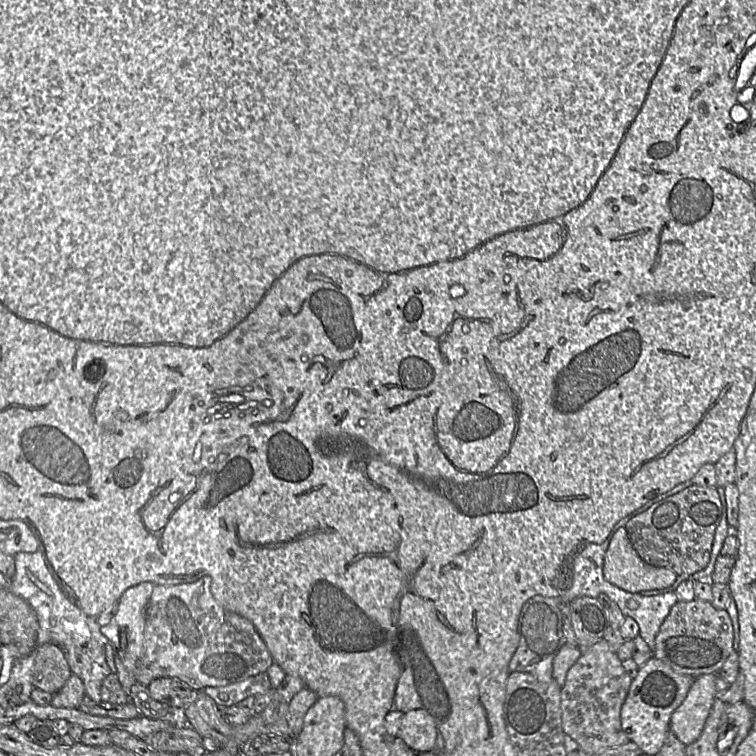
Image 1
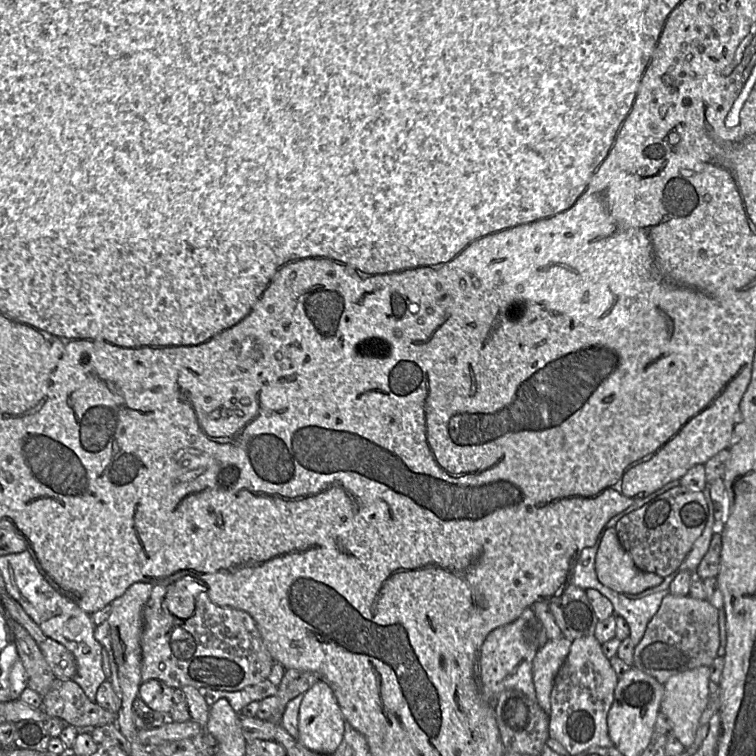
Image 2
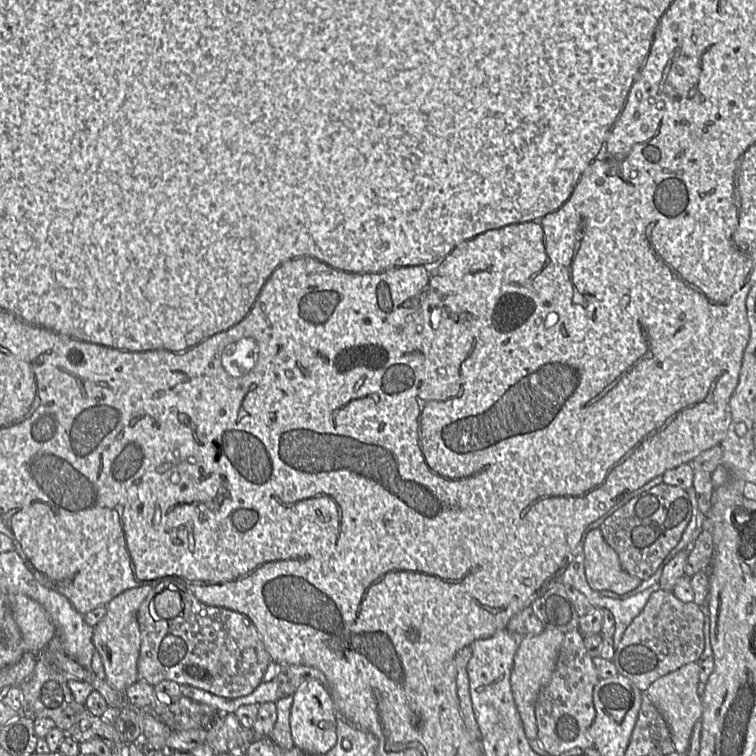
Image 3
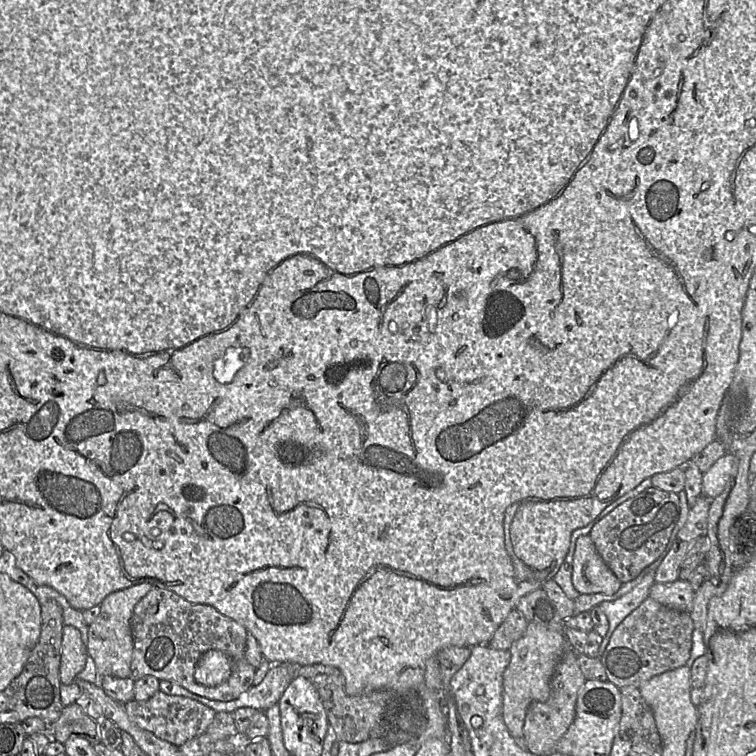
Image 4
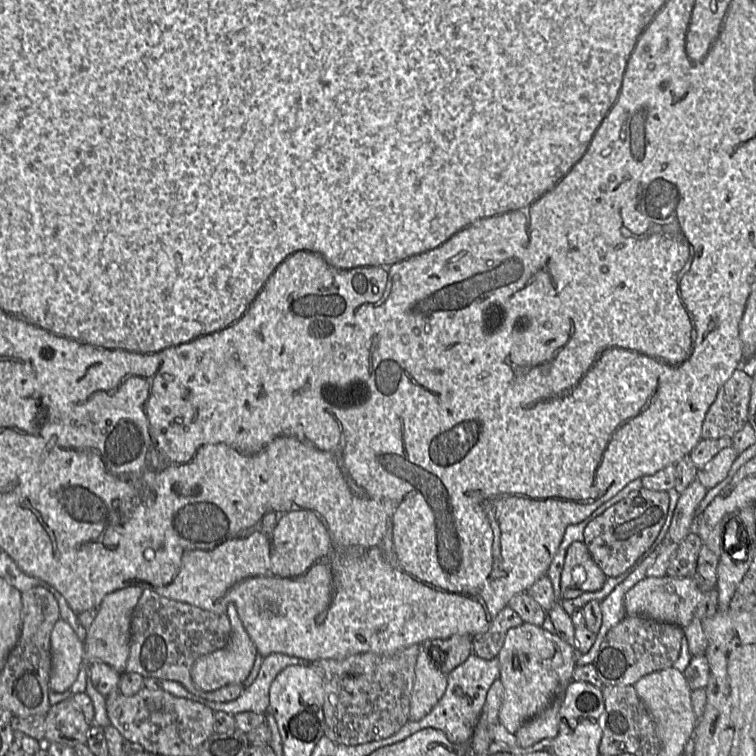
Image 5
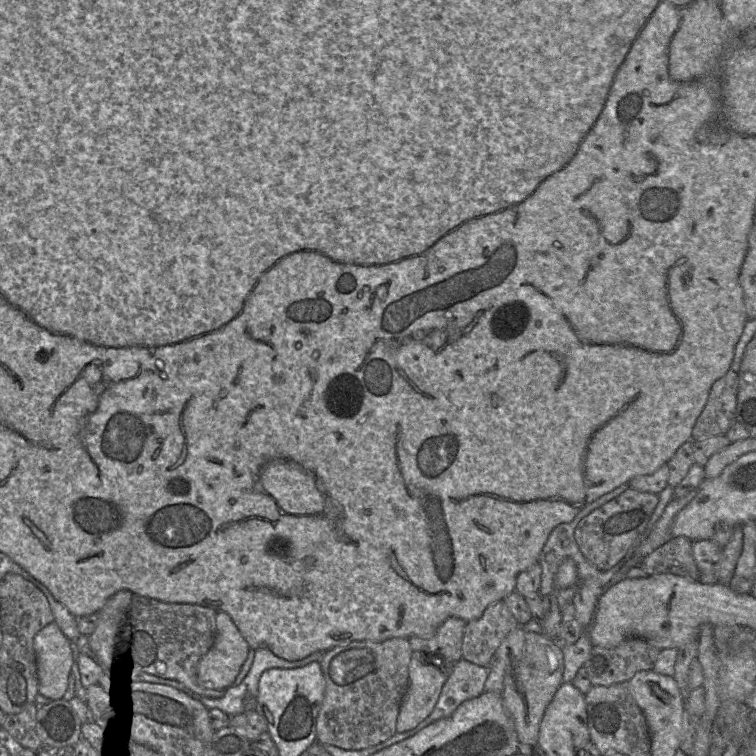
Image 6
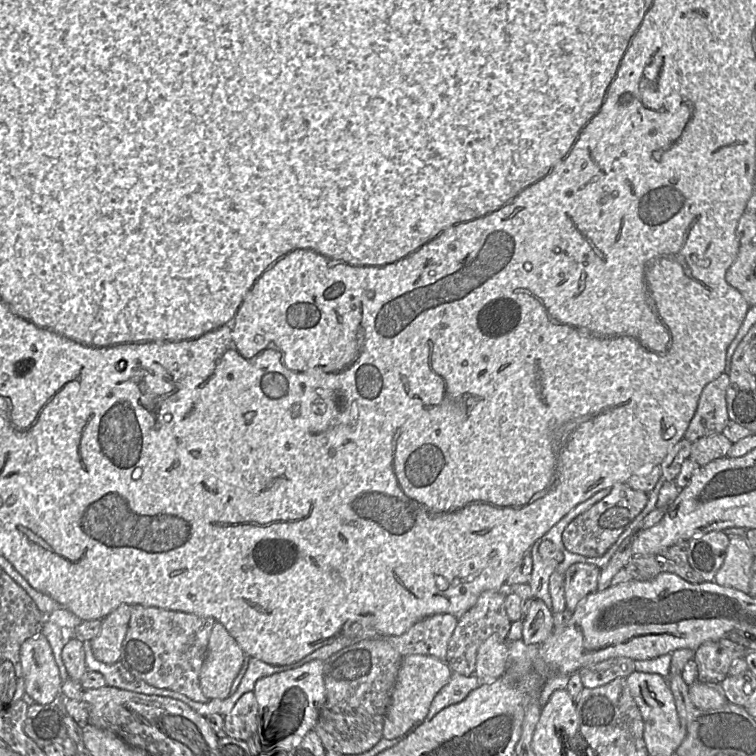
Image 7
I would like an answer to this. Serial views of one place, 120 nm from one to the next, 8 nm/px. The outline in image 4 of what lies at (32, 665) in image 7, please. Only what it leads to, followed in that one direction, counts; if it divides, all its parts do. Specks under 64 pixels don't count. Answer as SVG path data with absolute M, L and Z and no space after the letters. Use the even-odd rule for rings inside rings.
M63 626L61 661L59 669L60 681L63 685L71 684L84 669L88 653L81 640L79 630L73 626Z

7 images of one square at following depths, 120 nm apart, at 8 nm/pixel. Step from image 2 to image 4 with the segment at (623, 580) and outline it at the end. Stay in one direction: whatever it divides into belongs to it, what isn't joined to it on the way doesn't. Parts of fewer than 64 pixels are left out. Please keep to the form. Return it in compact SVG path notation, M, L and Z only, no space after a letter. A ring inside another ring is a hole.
M589 534L576 540L572 583L579 594L612 595L622 585L598 553Z

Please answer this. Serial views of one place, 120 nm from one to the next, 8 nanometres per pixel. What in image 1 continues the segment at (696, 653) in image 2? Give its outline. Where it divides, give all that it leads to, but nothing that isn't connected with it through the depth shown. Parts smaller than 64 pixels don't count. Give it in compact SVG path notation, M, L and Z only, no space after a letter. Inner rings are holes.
M695 598L678 601L671 608L655 637L652 657L663 661L679 674L697 678L717 673L734 651L733 643L733 625L726 609L717 609L711 602Z

